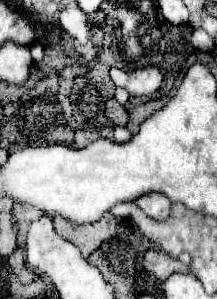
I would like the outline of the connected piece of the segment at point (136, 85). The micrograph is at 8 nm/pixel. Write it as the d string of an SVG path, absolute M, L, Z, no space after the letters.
M144 67L134 71L110 69L110 77L114 85L124 87L130 95L150 95L162 85L162 73L158 71L158 67Z

